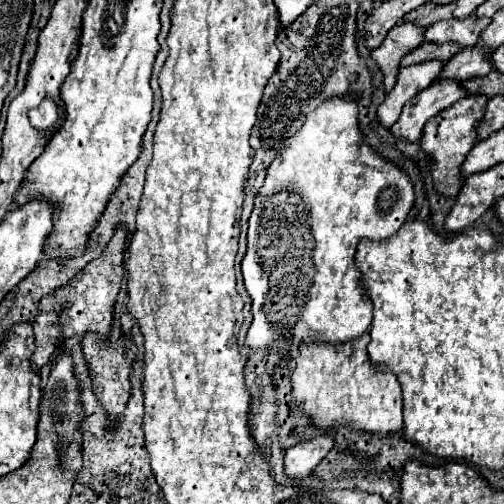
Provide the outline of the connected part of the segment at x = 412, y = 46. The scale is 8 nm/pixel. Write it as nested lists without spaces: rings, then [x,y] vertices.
[[[412,22],[396,24],[388,32],[382,46],[372,50],[372,58],[376,60],[376,64],[380,66],[380,70],[384,74],[384,90],[386,92],[390,92],[396,84],[396,76],[398,76],[402,58],[408,52],[416,50],[424,42],[424,32],[426,32],[426,28],[412,24]]]

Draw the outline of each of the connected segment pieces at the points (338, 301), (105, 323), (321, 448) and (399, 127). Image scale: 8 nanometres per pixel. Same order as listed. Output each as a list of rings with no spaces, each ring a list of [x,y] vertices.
[[[332,96],[332,98],[324,100],[314,112],[310,112],[306,116],[306,122],[302,124],[302,128],[292,138],[288,138],[282,152],[276,154],[276,158],[268,166],[266,180],[264,180],[258,196],[254,198],[254,210],[252,210],[250,228],[248,228],[248,252],[242,260],[244,284],[246,284],[248,294],[252,296],[254,322],[248,330],[248,340],[246,340],[246,344],[252,350],[264,348],[268,352],[280,352],[282,356],[286,356],[286,354],[292,354],[302,342],[320,340],[320,342],[330,342],[330,344],[336,342],[338,344],[338,342],[358,338],[372,324],[372,302],[370,302],[370,296],[366,296],[366,288],[362,288],[362,272],[358,272],[358,266],[354,262],[356,246],[362,238],[370,238],[370,240],[378,242],[378,240],[384,240],[384,238],[396,234],[396,230],[404,224],[404,220],[414,204],[414,186],[412,186],[410,178],[394,162],[384,160],[374,148],[370,148],[364,142],[364,136],[362,136],[360,124],[358,124],[358,102],[356,100],[358,100],[356,96]]]
[[[118,228],[114,238],[102,252],[102,256],[92,260],[84,268],[84,272],[80,272],[74,278],[74,284],[70,284],[70,288],[62,288],[58,292],[54,292],[54,296],[46,296],[46,300],[42,300],[42,312],[40,312],[38,320],[32,324],[34,338],[36,338],[36,352],[32,354],[30,362],[36,372],[40,372],[42,366],[46,366],[48,362],[54,360],[58,348],[68,338],[76,338],[76,336],[82,338],[90,332],[100,334],[102,340],[108,338],[112,320],[114,320],[114,302],[116,302],[120,284],[124,278],[124,262],[122,262],[124,244],[126,244],[126,230]]]
[[[328,432],[328,434],[320,434],[308,442],[300,442],[288,448],[286,458],[284,458],[286,474],[290,478],[308,476],[320,464],[320,460],[332,450],[332,446],[334,446],[334,434]]]
[[[458,80],[432,82],[428,88],[418,92],[418,96],[414,96],[406,104],[398,122],[390,128],[392,134],[396,134],[404,140],[410,140],[410,142],[418,142],[422,138],[424,124],[430,118],[434,118],[438,112],[446,110],[448,106],[452,106],[454,102],[464,98],[466,94],[468,94],[466,88],[462,88]]]

